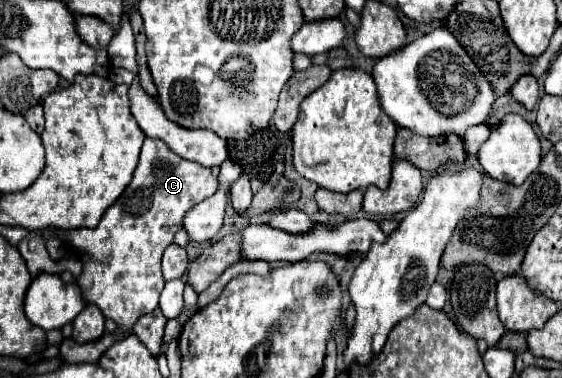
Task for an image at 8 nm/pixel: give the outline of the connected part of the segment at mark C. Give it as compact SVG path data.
M146 138L132 184L104 212L96 228L44 228L38 236L54 234L66 242L84 264L78 280L82 296L118 326L132 328L140 316L158 308L160 292L164 288L160 260L166 246L174 240L174 234L182 228L186 212L214 194L216 186L218 182L210 168L182 160L182 156L170 152L162 140Z

